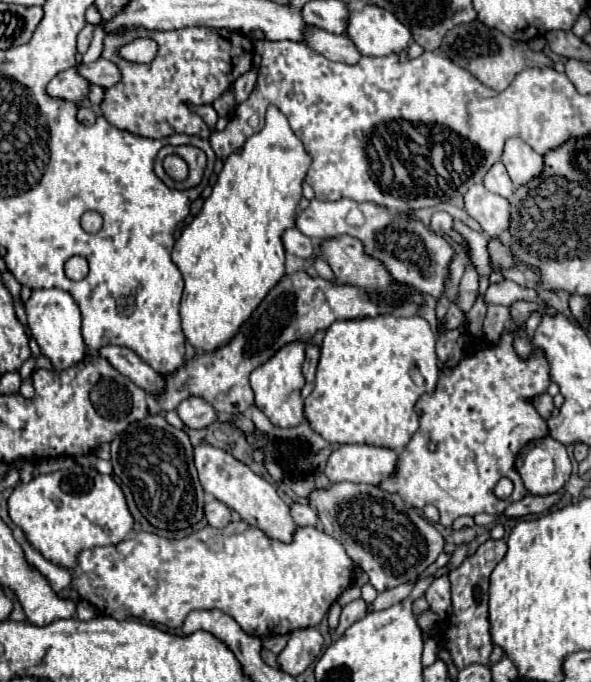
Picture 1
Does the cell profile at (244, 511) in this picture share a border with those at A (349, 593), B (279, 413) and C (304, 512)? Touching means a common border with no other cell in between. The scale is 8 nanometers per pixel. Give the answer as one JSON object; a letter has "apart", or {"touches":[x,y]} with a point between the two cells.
{"A":"apart","B":"apart","C":{"touches":[292,516]}}

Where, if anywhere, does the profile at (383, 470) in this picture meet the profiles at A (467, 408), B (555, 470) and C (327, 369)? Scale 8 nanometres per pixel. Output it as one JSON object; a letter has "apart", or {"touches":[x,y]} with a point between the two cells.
{"A":{"touches":[393,471]},"B":"apart","C":{"touches":[371,445]}}

